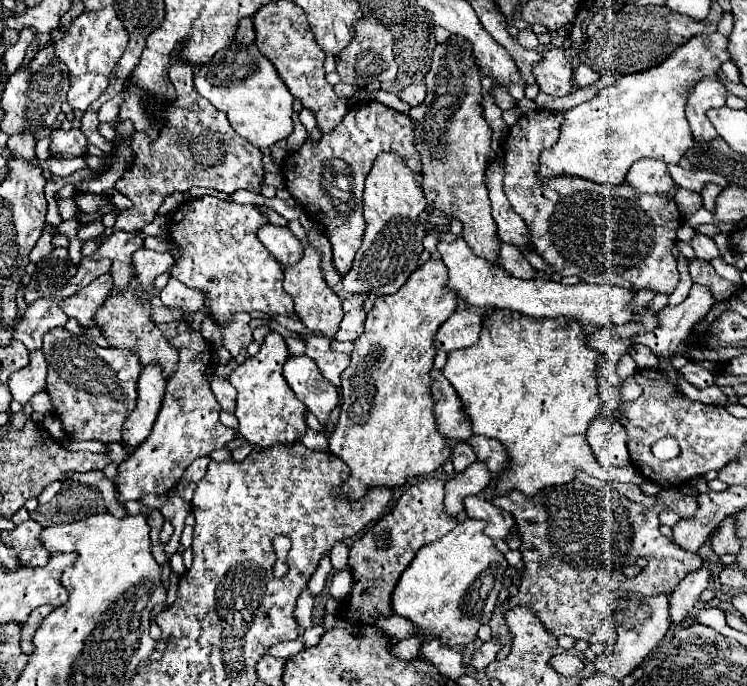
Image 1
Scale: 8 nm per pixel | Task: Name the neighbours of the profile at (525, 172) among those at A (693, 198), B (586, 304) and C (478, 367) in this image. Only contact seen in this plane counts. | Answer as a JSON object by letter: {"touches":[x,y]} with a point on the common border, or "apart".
{"A":{"touches":[676,204]},"B":{"touches":[610,284]},"C":"apart"}

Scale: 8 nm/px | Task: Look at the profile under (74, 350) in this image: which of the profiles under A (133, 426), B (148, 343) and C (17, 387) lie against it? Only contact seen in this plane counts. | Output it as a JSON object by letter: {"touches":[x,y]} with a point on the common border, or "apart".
{"A":{"touches":[134,405]},"B":{"touches":[129,353]},"C":{"touches":[47,368]}}

